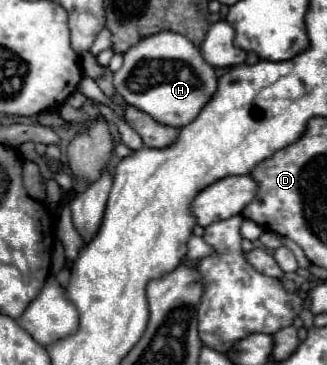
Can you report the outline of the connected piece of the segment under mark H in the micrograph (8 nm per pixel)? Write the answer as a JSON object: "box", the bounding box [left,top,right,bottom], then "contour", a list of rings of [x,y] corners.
{"box":[113,30,219,128],"contour":[[[163,30],[163,32],[143,38],[139,44],[131,46],[123,54],[123,60],[125,60],[123,66],[113,74],[115,92],[125,100],[125,104],[139,108],[141,112],[149,114],[155,122],[159,122],[163,126],[183,128],[183,126],[191,124],[199,116],[199,112],[207,106],[207,102],[213,98],[213,94],[217,92],[217,86],[219,86],[215,68],[211,68],[199,56],[199,50],[183,34],[171,32],[171,30]]]}

